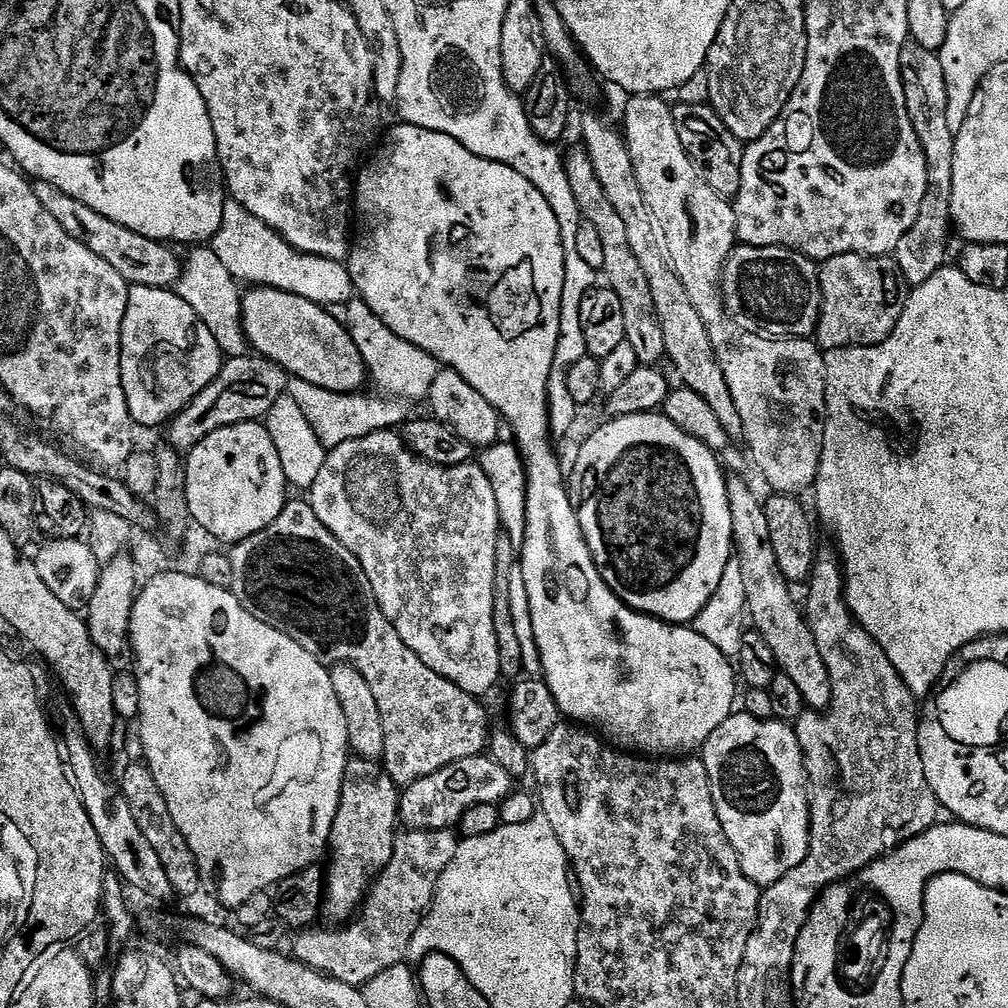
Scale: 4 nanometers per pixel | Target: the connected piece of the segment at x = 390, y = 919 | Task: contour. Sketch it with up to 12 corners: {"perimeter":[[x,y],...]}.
{"perimeter":[[404,830],[358,918],[295,959],[363,986],[405,963],[460,840]]}

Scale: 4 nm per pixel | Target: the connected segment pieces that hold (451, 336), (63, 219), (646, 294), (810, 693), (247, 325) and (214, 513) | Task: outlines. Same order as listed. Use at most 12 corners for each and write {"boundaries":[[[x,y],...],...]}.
{"boundaries":[[[403,122],[356,296],[516,431],[561,717],[699,753],[737,669],[606,586],[552,449],[565,267],[518,170]],[[46,182],[32,189],[70,238],[129,285],[171,289],[182,260]],[[587,152],[567,153],[583,219],[602,237],[607,283],[622,301],[641,366],[665,359],[650,282]],[[727,482],[734,558],[751,627],[809,709],[831,706],[830,674],[778,568],[764,504]],[[252,286],[251,351],[289,377],[356,394],[369,379],[327,307]],[[263,423],[187,453],[190,514],[225,545],[266,530],[290,485]]]}

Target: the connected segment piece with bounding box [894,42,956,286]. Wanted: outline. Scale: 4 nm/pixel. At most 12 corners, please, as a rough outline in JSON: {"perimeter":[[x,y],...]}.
{"perimeter":[[909,42],[900,73],[926,154],[918,222],[894,253],[905,285],[945,267],[956,133],[939,55]]}

